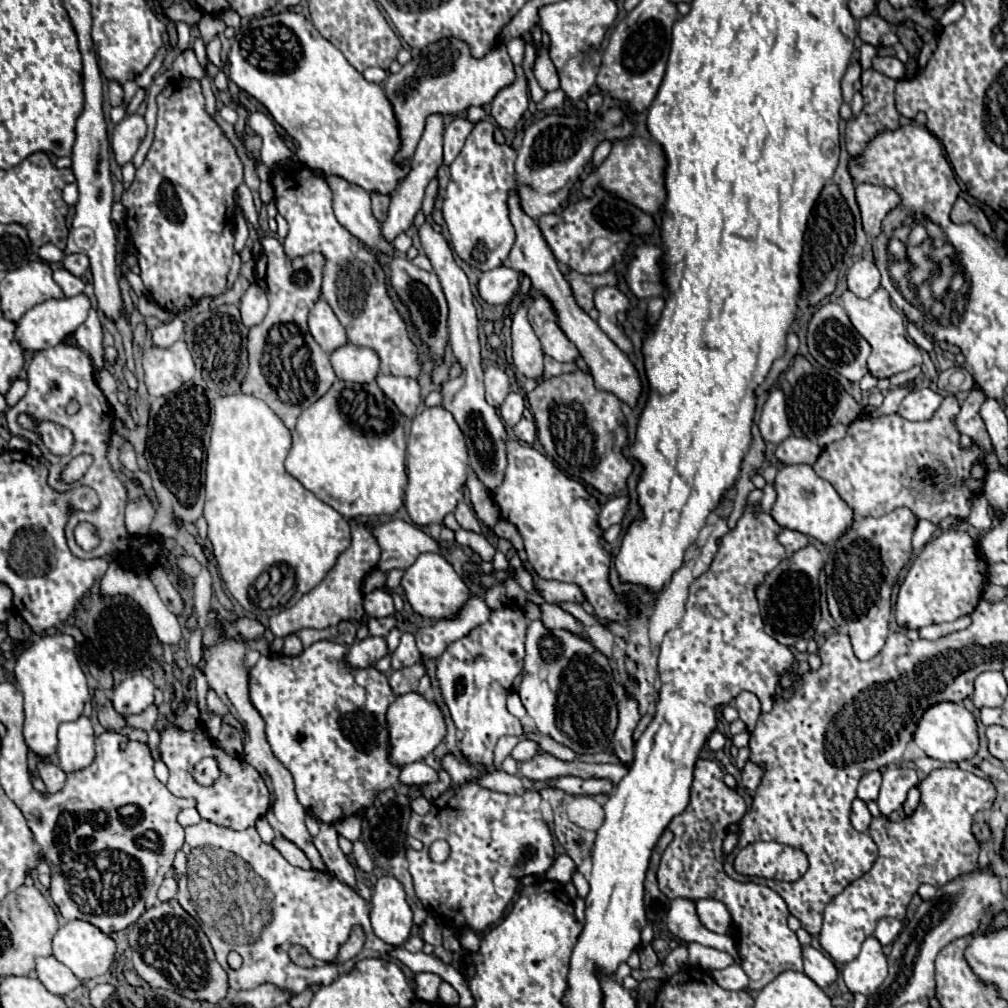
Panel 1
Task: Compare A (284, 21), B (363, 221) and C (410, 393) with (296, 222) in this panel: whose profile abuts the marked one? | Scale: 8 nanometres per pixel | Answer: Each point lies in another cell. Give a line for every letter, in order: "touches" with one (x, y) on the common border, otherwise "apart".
A: touches (306, 165)
B: touches (336, 216)
C: touches (398, 375)

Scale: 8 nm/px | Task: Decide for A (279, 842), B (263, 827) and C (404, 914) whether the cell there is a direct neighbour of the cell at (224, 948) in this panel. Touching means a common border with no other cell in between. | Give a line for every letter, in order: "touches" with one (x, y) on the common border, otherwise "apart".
A: touches (286, 859)
B: touches (261, 837)
C: touches (372, 927)

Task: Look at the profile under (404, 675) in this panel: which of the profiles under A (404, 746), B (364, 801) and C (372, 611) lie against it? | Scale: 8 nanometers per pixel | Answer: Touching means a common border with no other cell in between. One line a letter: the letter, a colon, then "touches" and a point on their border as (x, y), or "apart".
A: touches (405, 693)
B: touches (390, 686)
C: apart

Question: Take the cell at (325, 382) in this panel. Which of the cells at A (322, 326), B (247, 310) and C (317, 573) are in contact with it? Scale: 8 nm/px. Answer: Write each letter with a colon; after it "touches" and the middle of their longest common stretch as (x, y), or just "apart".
A: touches (310, 330)
B: touches (267, 309)
C: touches (268, 407)

